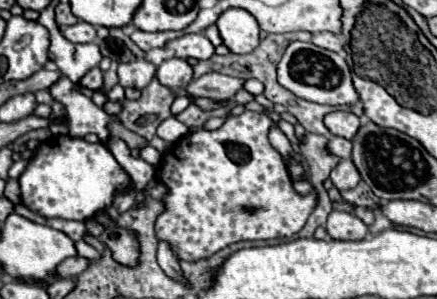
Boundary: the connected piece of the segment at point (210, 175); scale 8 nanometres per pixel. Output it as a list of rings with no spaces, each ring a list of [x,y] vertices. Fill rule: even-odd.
[[[242,112],[238,116],[226,116],[224,124],[218,128],[218,130],[194,130],[190,134],[186,134],[184,138],[180,138],[176,144],[172,144],[164,154],[162,154],[162,166],[160,170],[156,170],[156,176],[160,176],[160,182],[168,188],[168,196],[164,198],[164,206],[166,206],[166,212],[162,216],[158,216],[156,220],[156,234],[160,240],[166,240],[172,244],[176,256],[180,256],[180,260],[188,260],[188,262],[194,262],[194,260],[200,260],[200,258],[208,258],[210,254],[218,252],[220,248],[232,244],[232,242],[238,242],[238,240],[274,240],[274,238],[292,238],[304,224],[306,224],[306,218],[312,214],[312,210],[316,208],[318,204],[318,192],[312,190],[308,196],[302,196],[294,190],[292,186],[292,180],[290,180],[290,174],[286,172],[286,166],[282,166],[282,158],[278,158],[278,154],[274,154],[270,142],[268,142],[268,132],[270,128],[274,126],[274,122],[266,116],[266,114],[258,114],[258,112]],[[244,206],[254,206],[256,208],[254,212],[247,212]]]

